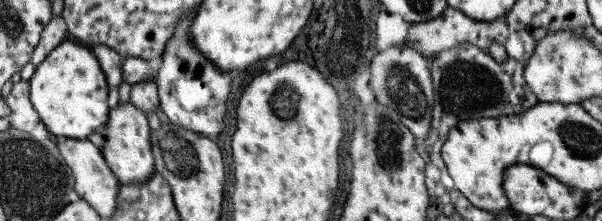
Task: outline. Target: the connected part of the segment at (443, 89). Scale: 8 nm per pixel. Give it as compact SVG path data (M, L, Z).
M461 42L458 46L439 52L431 61L431 121L426 138L417 141L415 146L419 157L425 162L425 187L430 194L444 198L455 189L440 154L441 144L449 128L463 120L518 114L534 106L538 100L523 79L525 62L506 56L506 61L496 63L487 53L468 42Z

